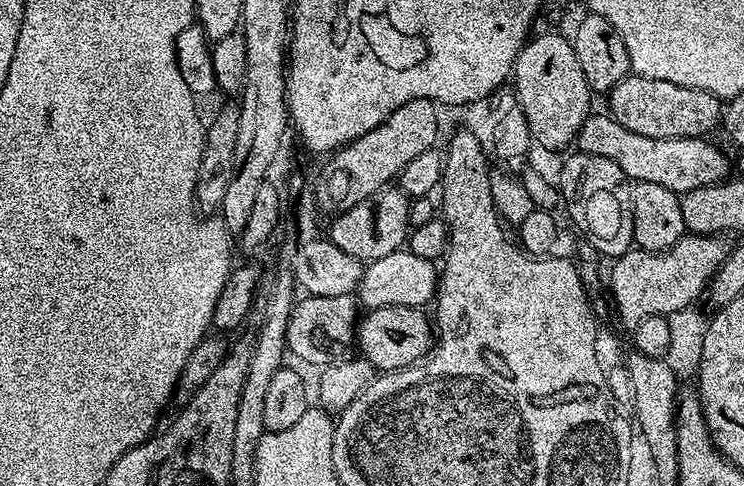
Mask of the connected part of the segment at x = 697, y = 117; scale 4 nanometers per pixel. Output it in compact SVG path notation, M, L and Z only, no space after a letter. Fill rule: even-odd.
M629 74L622 82L618 82L618 86L607 93L606 100L612 107L609 108L610 115L615 120L622 122L626 130L634 130L634 134L646 134L646 138L704 138L722 120L721 101L706 90L635 74Z

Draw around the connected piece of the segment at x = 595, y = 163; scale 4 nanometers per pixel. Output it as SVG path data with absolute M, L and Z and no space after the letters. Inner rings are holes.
M573 151L573 156L564 160L560 168L558 187L562 193L563 203L568 204L568 216L576 223L583 239L591 244L592 251L601 257L615 258L633 247L634 241L634 191L633 181L628 175L598 154L586 154ZM604 255L604 256L603 256Z

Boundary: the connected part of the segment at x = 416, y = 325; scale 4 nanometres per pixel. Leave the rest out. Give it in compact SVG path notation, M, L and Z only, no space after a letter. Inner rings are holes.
M410 306L374 308L358 324L358 352L381 373L395 372L419 365L432 350L434 324L427 311Z

